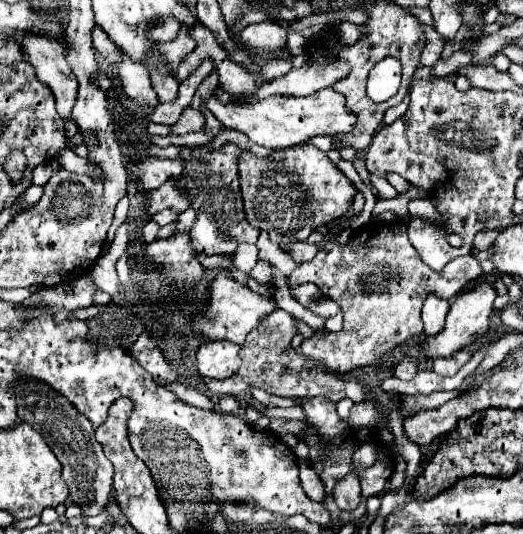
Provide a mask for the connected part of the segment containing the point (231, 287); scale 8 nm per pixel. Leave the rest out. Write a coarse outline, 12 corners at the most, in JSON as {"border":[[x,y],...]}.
{"border":[[219,271],[193,329],[241,345],[277,309]]}

